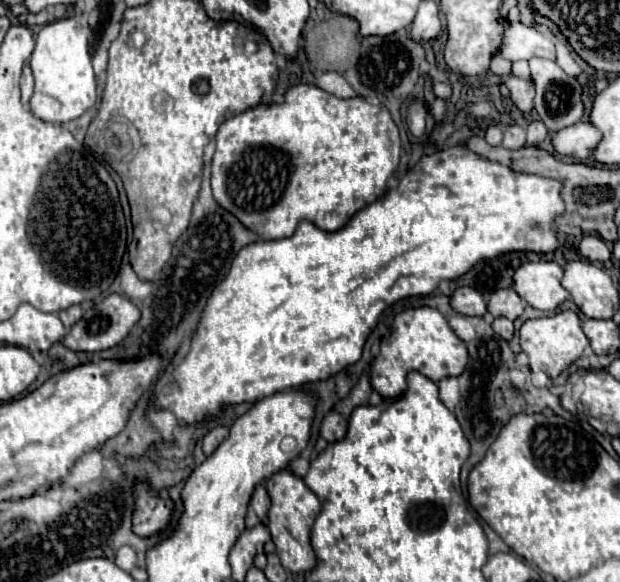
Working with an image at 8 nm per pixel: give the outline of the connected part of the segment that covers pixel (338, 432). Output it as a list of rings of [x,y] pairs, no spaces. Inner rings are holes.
[[[329,411],[321,425],[321,437],[327,443],[335,443],[335,441],[341,441],[345,433],[347,433],[347,421],[337,411]]]

